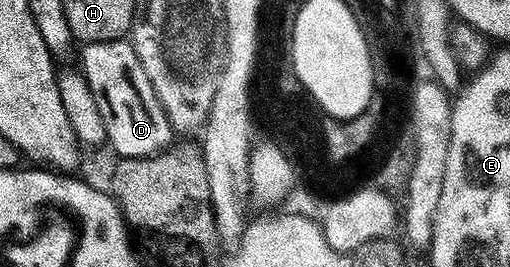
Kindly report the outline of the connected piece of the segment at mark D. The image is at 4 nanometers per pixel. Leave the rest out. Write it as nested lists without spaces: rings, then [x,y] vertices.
[[[119,38],[113,41],[86,42],[82,49],[79,67],[97,100],[98,110],[105,122],[106,142],[116,152],[113,153],[119,157],[151,157],[169,149],[175,137],[174,129],[130,40]]]

